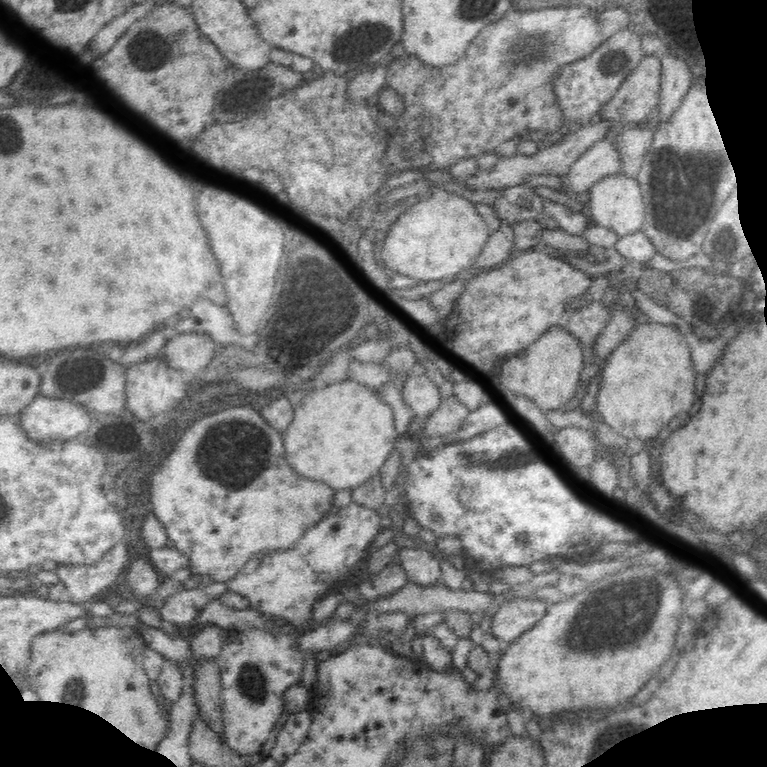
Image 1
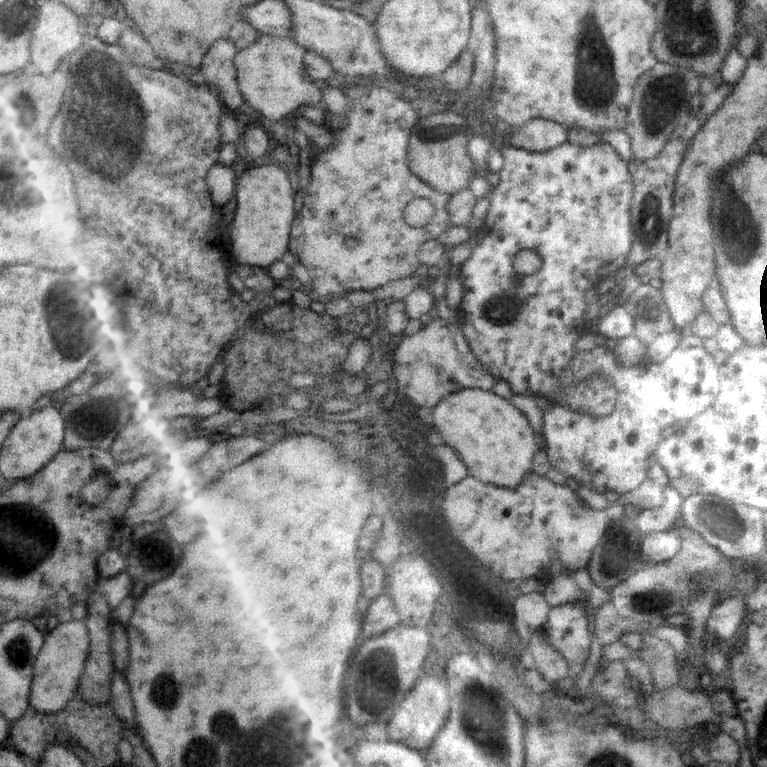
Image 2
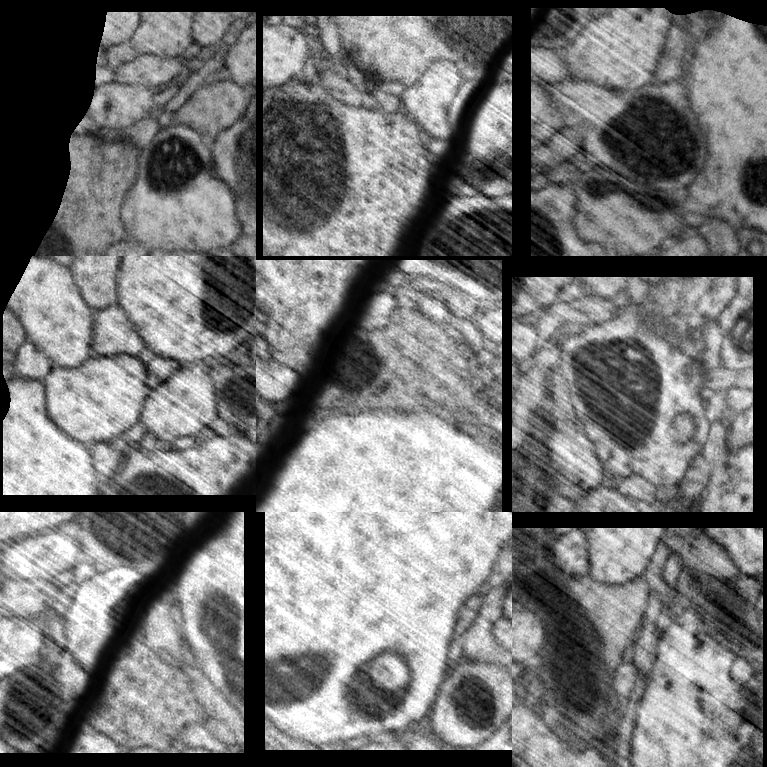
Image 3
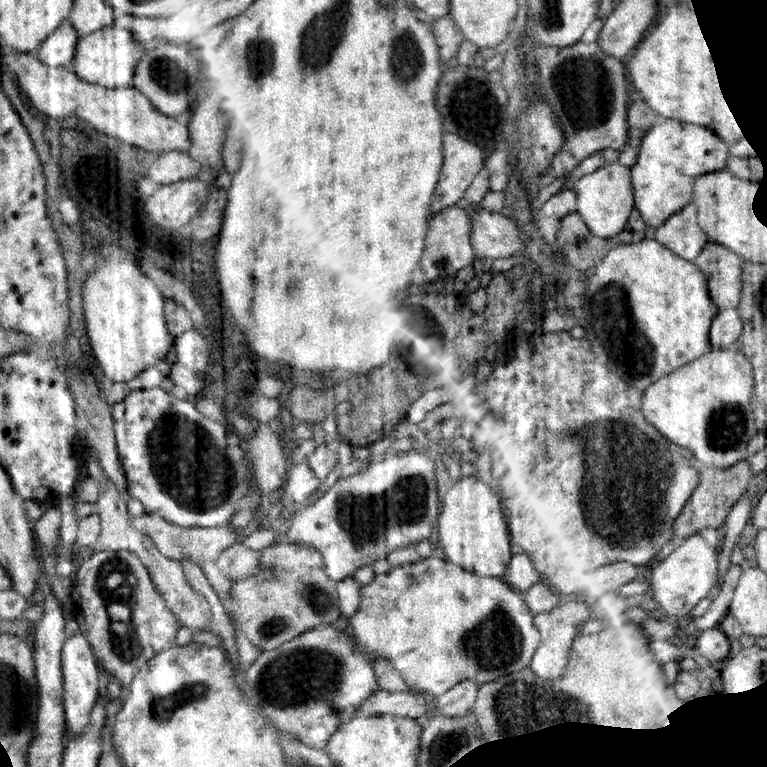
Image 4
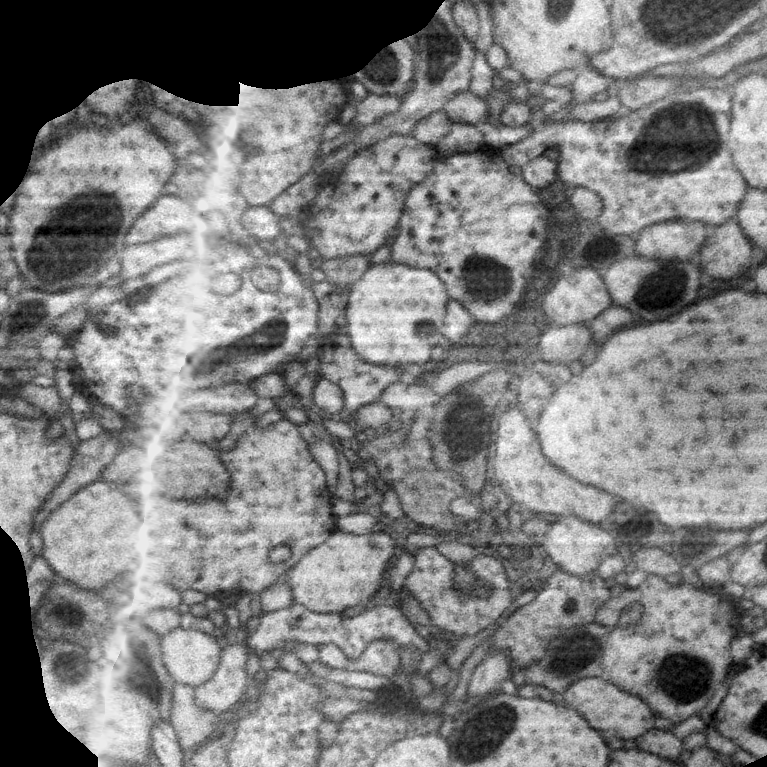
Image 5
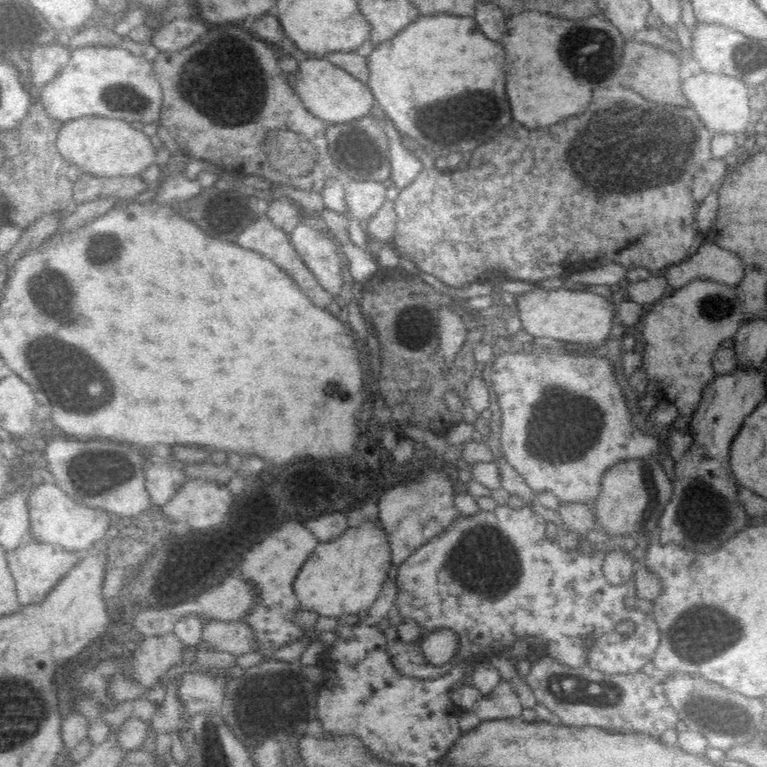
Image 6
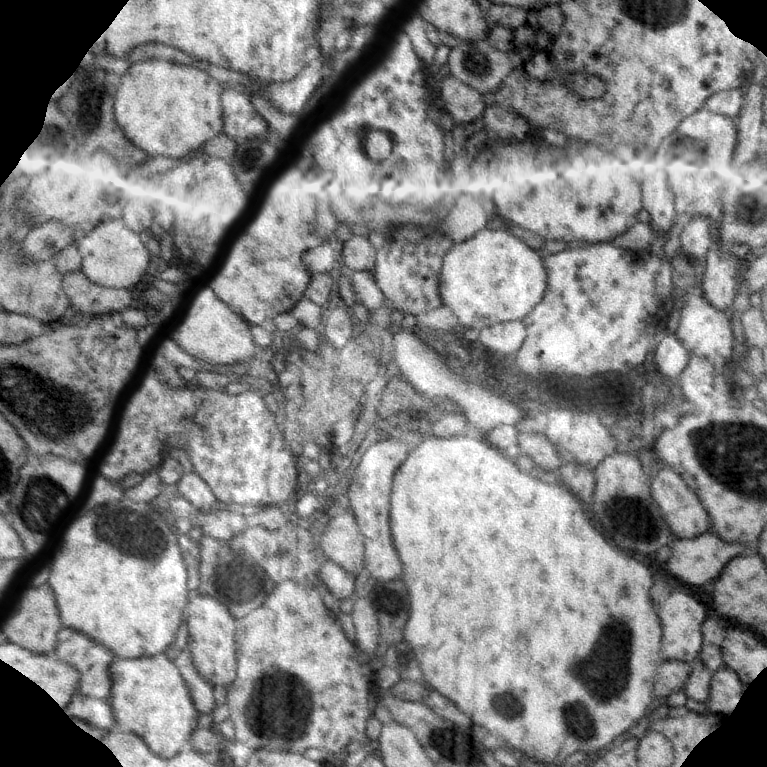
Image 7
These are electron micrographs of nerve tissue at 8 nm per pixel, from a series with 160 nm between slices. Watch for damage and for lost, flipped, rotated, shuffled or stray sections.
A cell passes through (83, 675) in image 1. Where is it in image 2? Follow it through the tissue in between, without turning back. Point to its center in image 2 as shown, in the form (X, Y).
(674, 709)

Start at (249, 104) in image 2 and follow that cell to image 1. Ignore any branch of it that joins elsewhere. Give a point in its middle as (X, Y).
(616, 201)

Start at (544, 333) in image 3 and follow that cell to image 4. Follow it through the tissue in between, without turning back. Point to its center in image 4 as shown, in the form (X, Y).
(200, 546)

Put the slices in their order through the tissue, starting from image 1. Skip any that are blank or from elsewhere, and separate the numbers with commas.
1, 5, 7, 2, 6, 3, 4

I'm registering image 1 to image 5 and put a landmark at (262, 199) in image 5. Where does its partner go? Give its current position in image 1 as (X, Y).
(418, 602)

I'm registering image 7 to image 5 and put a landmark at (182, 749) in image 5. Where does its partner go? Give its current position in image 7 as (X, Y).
(16, 297)

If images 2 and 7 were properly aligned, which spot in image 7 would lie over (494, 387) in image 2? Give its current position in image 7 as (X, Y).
(473, 237)

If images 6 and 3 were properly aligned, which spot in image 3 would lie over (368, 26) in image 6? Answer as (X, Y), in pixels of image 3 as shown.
(107, 350)

